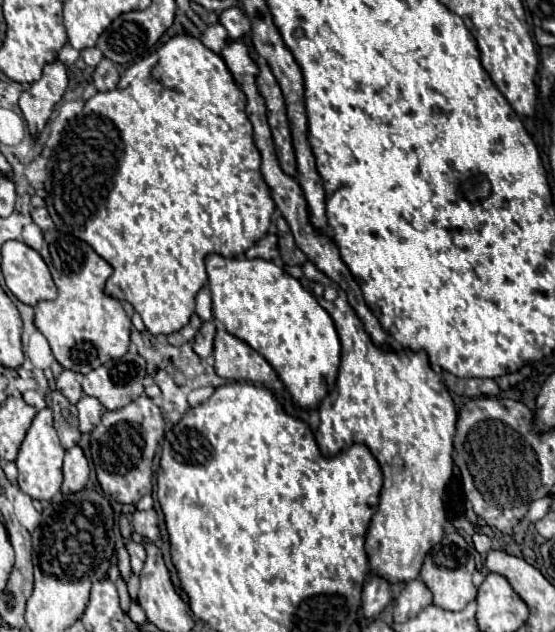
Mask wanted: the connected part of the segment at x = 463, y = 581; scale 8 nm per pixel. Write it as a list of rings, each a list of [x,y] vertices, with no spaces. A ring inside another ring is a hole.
[[[457,532],[443,536],[443,540],[435,544],[433,550],[429,550],[421,568],[421,580],[433,592],[433,604],[451,612],[463,610],[471,600],[475,600],[477,588],[473,586],[473,574],[475,574],[473,546],[465,542],[465,538],[459,536]]]

